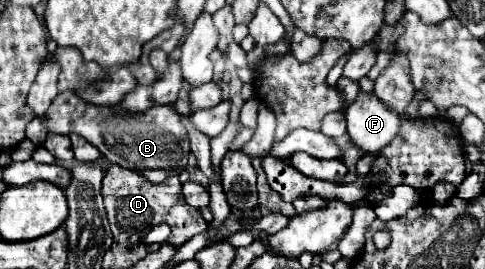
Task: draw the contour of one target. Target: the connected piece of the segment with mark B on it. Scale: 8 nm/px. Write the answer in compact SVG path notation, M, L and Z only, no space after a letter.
M65 91L55 97L53 105L45 113L45 119L49 131L61 135L77 133L85 137L107 161L141 173L149 183L161 183L171 175L181 175L181 171L187 167L189 139L185 137L181 115L169 105L157 105L143 113L133 113L113 107L95 107L85 103L73 91Z

